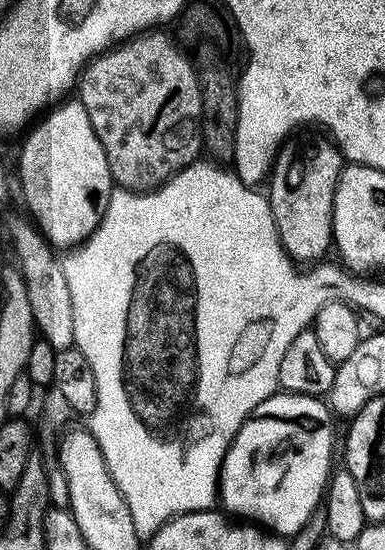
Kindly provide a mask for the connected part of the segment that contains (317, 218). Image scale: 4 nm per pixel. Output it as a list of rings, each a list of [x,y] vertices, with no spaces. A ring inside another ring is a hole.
[[[330,141],[315,143],[303,155],[303,163],[283,163],[272,170],[269,176],[269,188],[271,192],[266,192],[265,198],[273,225],[277,229],[277,237],[285,249],[285,253],[291,258],[292,263],[304,265],[303,263],[315,263],[318,259],[323,259],[333,247],[333,236],[331,233],[331,218],[333,217],[333,197],[337,189],[337,181],[341,177],[345,166],[342,151]]]

